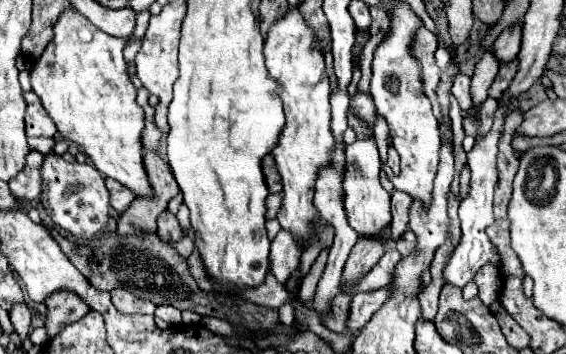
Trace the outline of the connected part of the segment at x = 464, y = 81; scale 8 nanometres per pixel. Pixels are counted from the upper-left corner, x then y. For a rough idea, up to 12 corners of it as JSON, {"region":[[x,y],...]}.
{"region":[[457,76],[453,96],[461,110],[469,110],[473,100],[469,94],[469,78]]}

